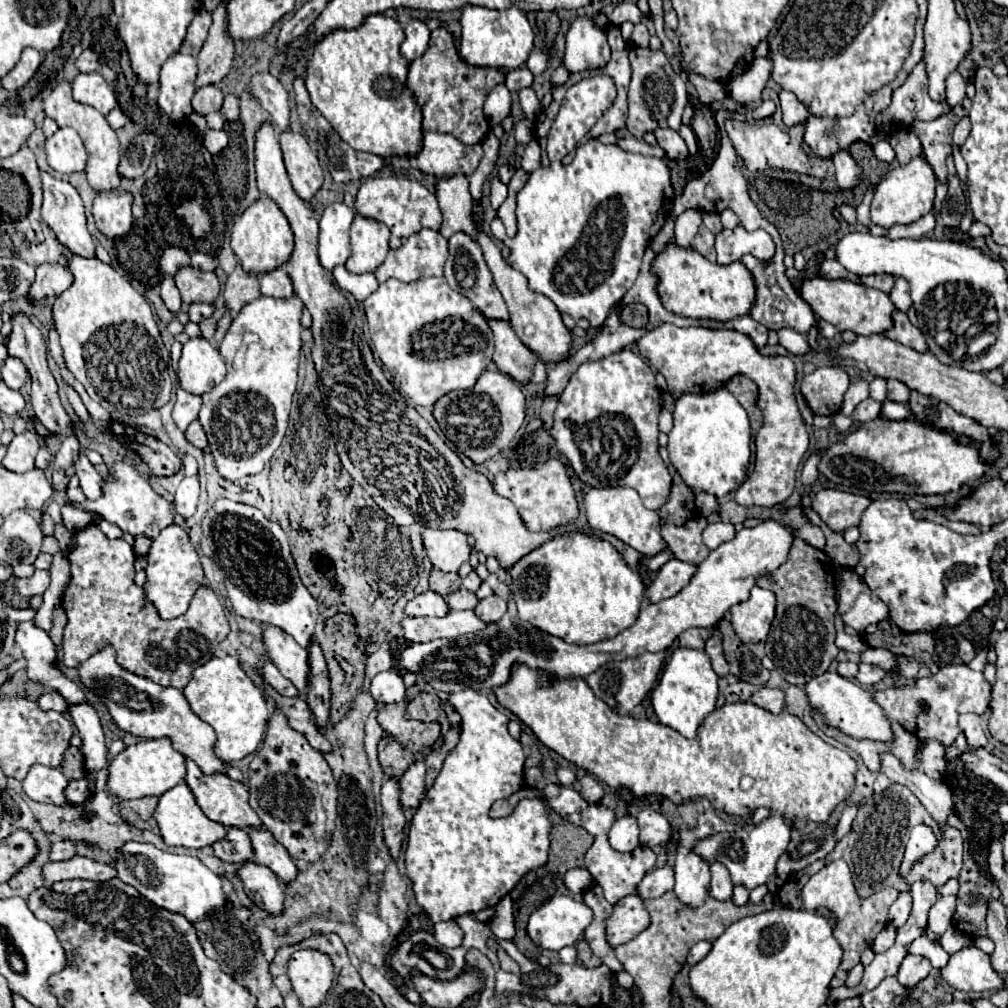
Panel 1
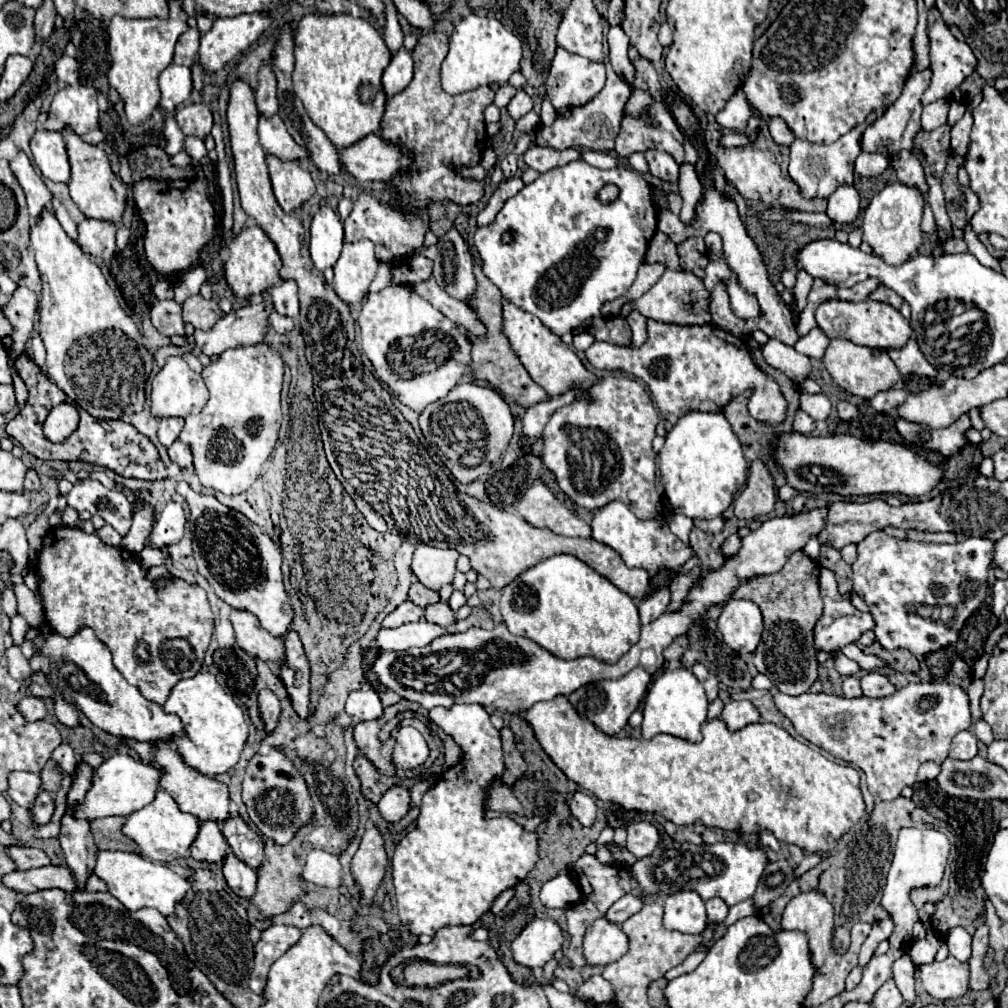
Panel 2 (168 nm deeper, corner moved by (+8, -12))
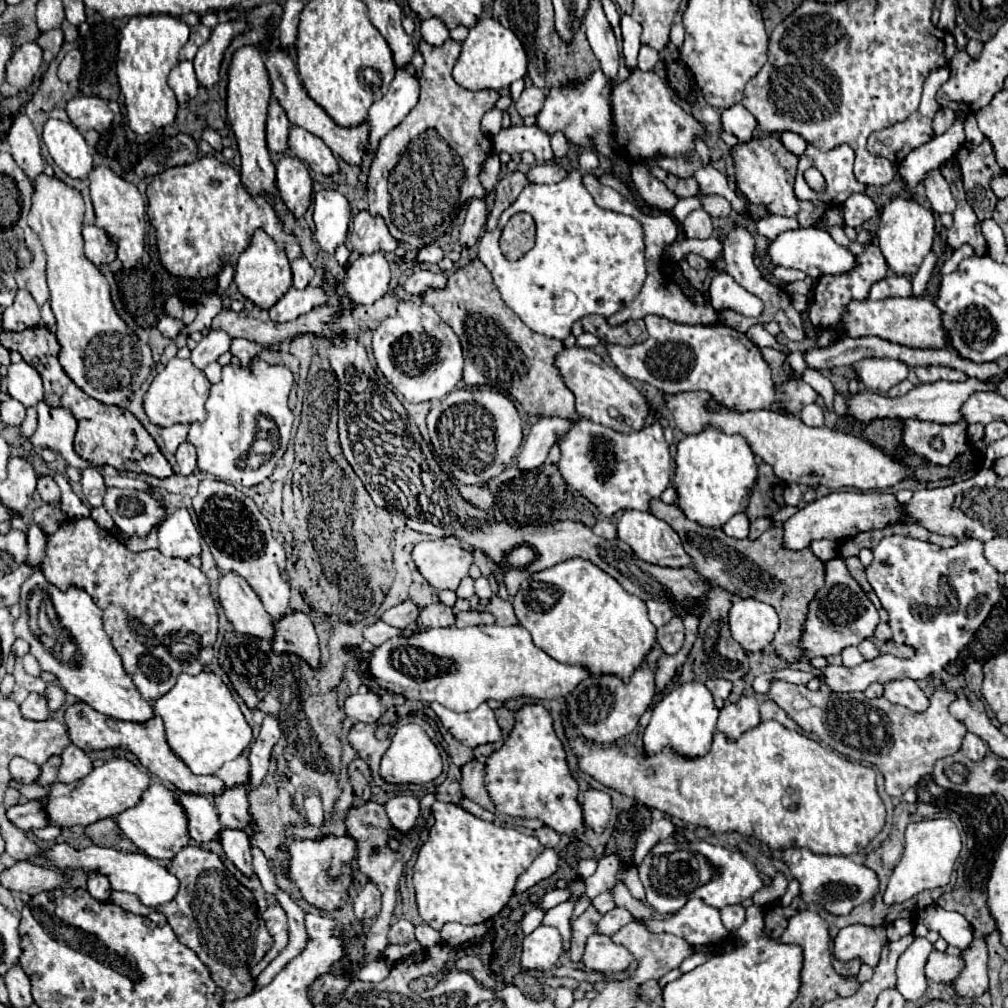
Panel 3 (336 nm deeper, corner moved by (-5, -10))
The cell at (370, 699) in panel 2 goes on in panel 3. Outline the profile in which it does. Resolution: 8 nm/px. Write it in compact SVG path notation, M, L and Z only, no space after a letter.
M363 690L345 700L345 712L349 718L357 718L359 722L373 724L381 718L385 708L377 694L373 694L371 690Z

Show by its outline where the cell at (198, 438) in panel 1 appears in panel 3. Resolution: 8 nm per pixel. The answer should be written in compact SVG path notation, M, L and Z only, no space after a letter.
M183 442L177 452L175 452L175 458L177 458L177 464L179 464L179 474L187 476L187 474L193 474L197 472L197 452L195 452L195 446L189 444L189 442Z

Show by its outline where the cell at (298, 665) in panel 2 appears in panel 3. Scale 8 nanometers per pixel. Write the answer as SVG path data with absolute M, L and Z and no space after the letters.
M291 612L281 622L275 622L273 638L275 654L295 654L303 658L311 668L319 666L319 640L313 622L301 614Z

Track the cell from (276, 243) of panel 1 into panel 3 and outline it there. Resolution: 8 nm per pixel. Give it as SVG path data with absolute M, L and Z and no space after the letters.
M257 230L251 238L251 244L235 264L235 282L239 292L245 298L249 298L255 306L263 310L269 310L293 284L291 264L287 260L283 244L277 244L269 234L265 234L263 230Z

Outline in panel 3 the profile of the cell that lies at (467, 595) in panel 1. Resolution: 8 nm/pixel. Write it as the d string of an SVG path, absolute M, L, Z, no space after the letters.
M441 602L439 604L431 604L431 606L425 606L421 610L417 624L425 626L425 628L453 626L455 624L455 612L453 612L453 608L441 604Z

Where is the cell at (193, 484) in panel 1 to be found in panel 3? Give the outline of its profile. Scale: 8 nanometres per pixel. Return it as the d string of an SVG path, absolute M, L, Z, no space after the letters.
M177 508L159 526L159 552L165 556L199 556L199 534L187 508Z

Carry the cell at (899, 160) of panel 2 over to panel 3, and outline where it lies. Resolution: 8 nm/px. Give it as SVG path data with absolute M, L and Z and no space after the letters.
M939 168L927 172L927 176L923 180L923 186L925 186L925 196L927 196L933 212L943 214L943 212L953 212L955 210L957 204L955 204L955 200L951 196L949 184L943 178L943 174L941 174Z

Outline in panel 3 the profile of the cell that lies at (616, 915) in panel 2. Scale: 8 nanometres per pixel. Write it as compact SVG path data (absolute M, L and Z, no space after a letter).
M613 908L611 912L607 912L601 922L597 924L597 932L601 934L615 934L619 928L623 928L625 924L629 924L633 920L631 912L627 908Z

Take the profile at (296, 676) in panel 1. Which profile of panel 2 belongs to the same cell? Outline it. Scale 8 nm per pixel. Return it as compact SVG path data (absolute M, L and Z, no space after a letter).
M230 610L230 622L234 626L236 644L246 650L252 656L258 656L262 660L268 660L270 664L282 664L284 660L284 642L270 632L266 632L258 618L252 616L252 612L244 610Z

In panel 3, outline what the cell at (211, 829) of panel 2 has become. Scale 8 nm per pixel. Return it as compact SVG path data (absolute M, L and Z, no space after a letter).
M179 794L179 798L189 814L189 836L199 844L219 840L223 826L219 822L215 800L197 794Z

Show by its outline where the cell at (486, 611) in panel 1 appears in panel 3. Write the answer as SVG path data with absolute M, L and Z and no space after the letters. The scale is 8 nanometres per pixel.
M469 610L469 612L457 612L457 628L465 628L465 626L475 626L475 624L493 624L495 616L491 612L477 612L477 610Z

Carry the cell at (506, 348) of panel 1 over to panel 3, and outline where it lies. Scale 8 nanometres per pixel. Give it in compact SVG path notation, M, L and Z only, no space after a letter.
M415 270L403 286L405 286L405 290L409 290L413 294L425 294L427 290L445 288L447 286L447 276L443 272L435 274L435 272L429 272L429 270Z

